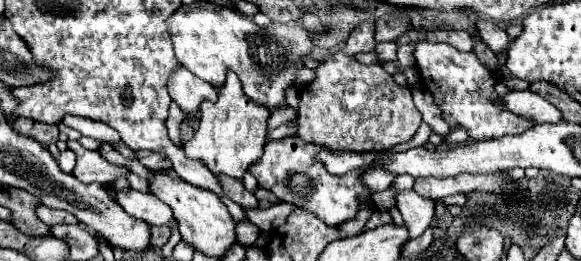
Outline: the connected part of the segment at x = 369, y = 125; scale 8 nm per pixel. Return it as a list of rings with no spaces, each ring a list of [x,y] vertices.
[[[364,21],[346,41],[346,47],[326,57],[316,69],[316,77],[300,91],[298,135],[304,141],[356,151],[386,151],[410,141],[422,115],[412,103],[406,85],[398,85],[382,65],[362,65],[354,59],[358,51],[374,51],[374,21]]]

